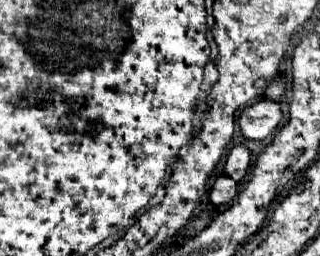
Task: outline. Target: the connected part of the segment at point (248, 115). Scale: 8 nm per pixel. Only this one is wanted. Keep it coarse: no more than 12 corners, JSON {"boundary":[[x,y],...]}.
{"boundary":[[269,99],[243,109],[239,125],[247,139],[265,139],[283,119]]}

